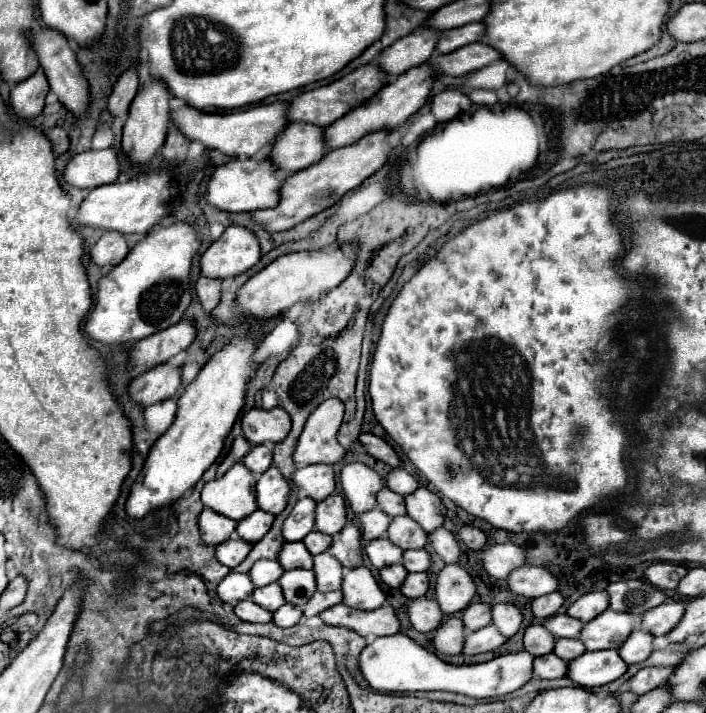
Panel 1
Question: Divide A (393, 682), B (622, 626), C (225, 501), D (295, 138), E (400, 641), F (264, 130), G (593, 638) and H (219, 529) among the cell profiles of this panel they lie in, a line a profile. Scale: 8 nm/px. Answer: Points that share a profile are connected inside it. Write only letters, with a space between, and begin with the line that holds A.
A E
B G
C
D
F
H

